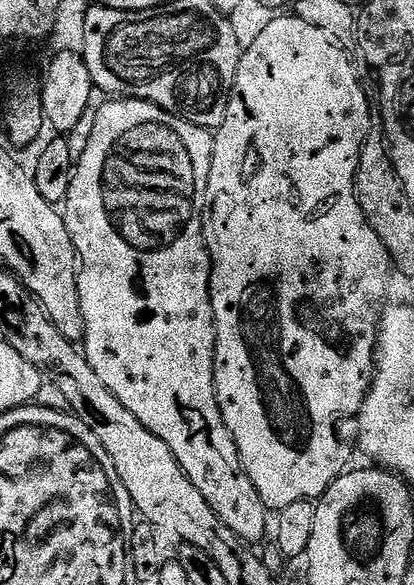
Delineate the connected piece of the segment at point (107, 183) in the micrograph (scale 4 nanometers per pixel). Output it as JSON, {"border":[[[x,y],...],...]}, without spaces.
{"border":[[[122,97],[123,99],[115,99],[112,103],[104,102],[96,117],[96,124],[93,126],[92,136],[89,137],[88,145],[82,156],[77,159],[77,166],[74,169],[72,177],[71,188],[65,200],[65,218],[67,221],[67,232],[70,233],[71,239],[75,243],[75,254],[78,262],[81,264],[81,270],[78,272],[77,278],[79,281],[79,304],[83,310],[83,321],[85,324],[85,354],[87,360],[93,365],[93,369],[103,378],[109,390],[116,395],[126,407],[141,420],[152,433],[161,437],[171,446],[171,452],[177,457],[179,464],[182,465],[183,471],[191,478],[192,483],[195,483],[200,492],[209,501],[212,508],[219,515],[219,519],[225,524],[229,525],[229,529],[233,529],[233,533],[238,535],[244,541],[252,541],[251,539],[263,539],[269,535],[269,527],[267,531],[267,515],[269,509],[263,504],[263,498],[257,493],[255,482],[251,480],[248,468],[245,466],[245,460],[239,453],[239,447],[235,443],[234,437],[231,435],[231,430],[227,428],[227,422],[223,420],[223,411],[219,407],[219,398],[215,392],[215,355],[216,347],[219,341],[219,334],[216,331],[215,324],[215,304],[213,302],[213,264],[211,262],[211,253],[209,250],[209,239],[205,234],[205,212],[209,207],[209,180],[211,177],[211,162],[213,161],[213,149],[215,148],[215,136],[209,130],[206,131],[203,127],[198,127],[190,118],[184,117],[182,114],[170,115],[172,112],[166,107],[158,107],[157,104],[151,103],[148,99],[136,99],[134,97]]]}

